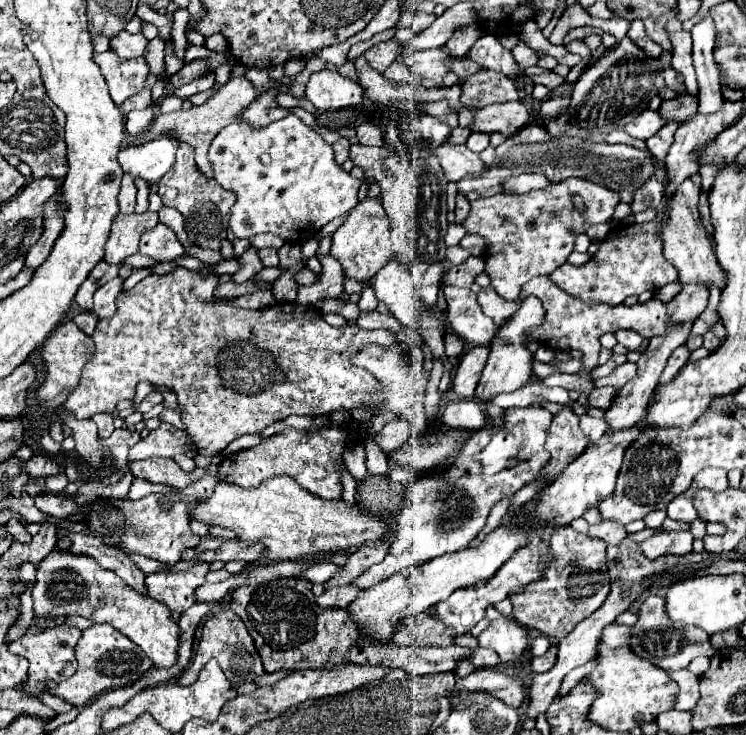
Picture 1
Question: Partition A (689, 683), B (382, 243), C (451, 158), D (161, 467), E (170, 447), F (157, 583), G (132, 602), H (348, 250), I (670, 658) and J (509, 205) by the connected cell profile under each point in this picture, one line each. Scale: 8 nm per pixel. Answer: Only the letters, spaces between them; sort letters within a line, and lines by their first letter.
A
B H
C
D
E
F
G
I
J

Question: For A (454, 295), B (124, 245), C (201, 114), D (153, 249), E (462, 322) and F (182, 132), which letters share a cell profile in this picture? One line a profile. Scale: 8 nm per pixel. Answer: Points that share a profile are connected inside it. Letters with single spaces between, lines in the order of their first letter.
A E
B
C F
D

